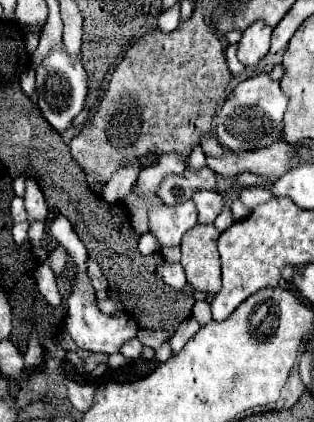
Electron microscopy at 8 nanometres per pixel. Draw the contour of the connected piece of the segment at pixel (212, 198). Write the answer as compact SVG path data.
M196 191L192 201L198 207L200 223L214 223L224 207L224 197L218 191Z

